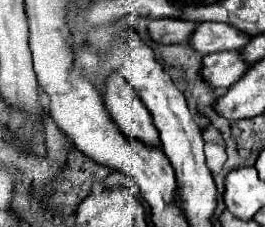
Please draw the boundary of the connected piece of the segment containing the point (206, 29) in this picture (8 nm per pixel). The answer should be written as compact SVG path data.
M197 24L189 36L189 46L201 56L223 50L239 50L247 42L249 36L237 32L237 28L227 24Z

